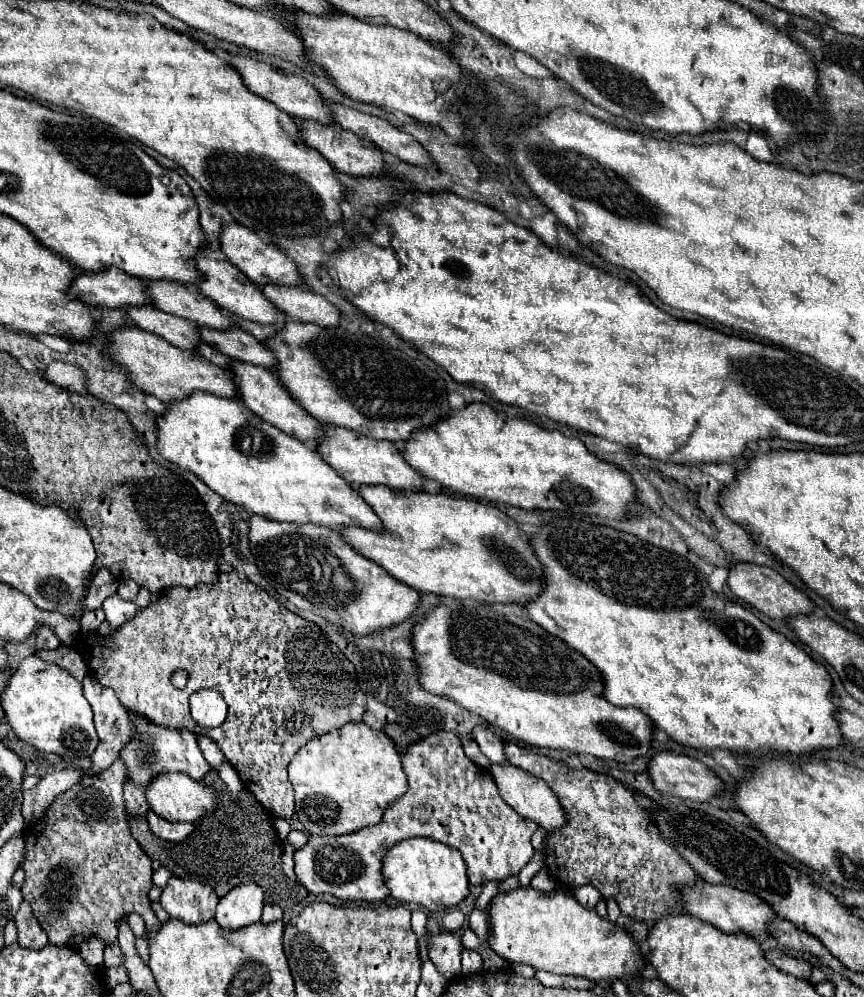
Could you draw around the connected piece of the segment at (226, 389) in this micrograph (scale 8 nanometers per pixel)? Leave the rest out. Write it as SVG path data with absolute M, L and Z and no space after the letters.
M124 327L122 331L114 331L112 345L106 351L116 363L128 369L132 383L164 403L186 399L194 391L208 391L224 399L238 399L238 387L234 383L234 375L228 369L206 361L198 351L184 351L176 345L170 345L162 337L138 327Z

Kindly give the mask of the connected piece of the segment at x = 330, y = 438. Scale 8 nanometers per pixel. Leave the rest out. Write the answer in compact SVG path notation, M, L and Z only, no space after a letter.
M324 425L326 437L318 445L318 453L340 473L340 477L348 479L348 483L362 487L362 485L386 485L392 489L406 489L406 491L422 491L424 489L424 479L418 471L404 461L404 455L400 447L392 441L376 441L372 437L364 437L362 433L334 427L334 425Z

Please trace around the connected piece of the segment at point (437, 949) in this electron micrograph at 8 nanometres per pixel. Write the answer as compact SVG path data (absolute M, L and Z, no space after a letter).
M442 931L438 935L426 935L426 947L428 957L446 979L452 981L460 977L460 953L464 949L460 937L448 931Z

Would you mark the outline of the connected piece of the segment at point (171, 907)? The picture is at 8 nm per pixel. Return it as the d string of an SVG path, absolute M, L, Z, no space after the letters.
M170 877L160 895L160 905L170 917L184 923L206 923L214 919L218 895L210 885L202 885L192 879Z

